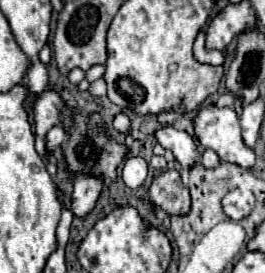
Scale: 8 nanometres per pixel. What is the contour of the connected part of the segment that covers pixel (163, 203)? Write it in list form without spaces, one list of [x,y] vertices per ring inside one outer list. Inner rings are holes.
[[[165,170],[153,178],[149,202],[165,210],[169,216],[187,216],[191,208],[189,188],[183,186],[177,170]]]

